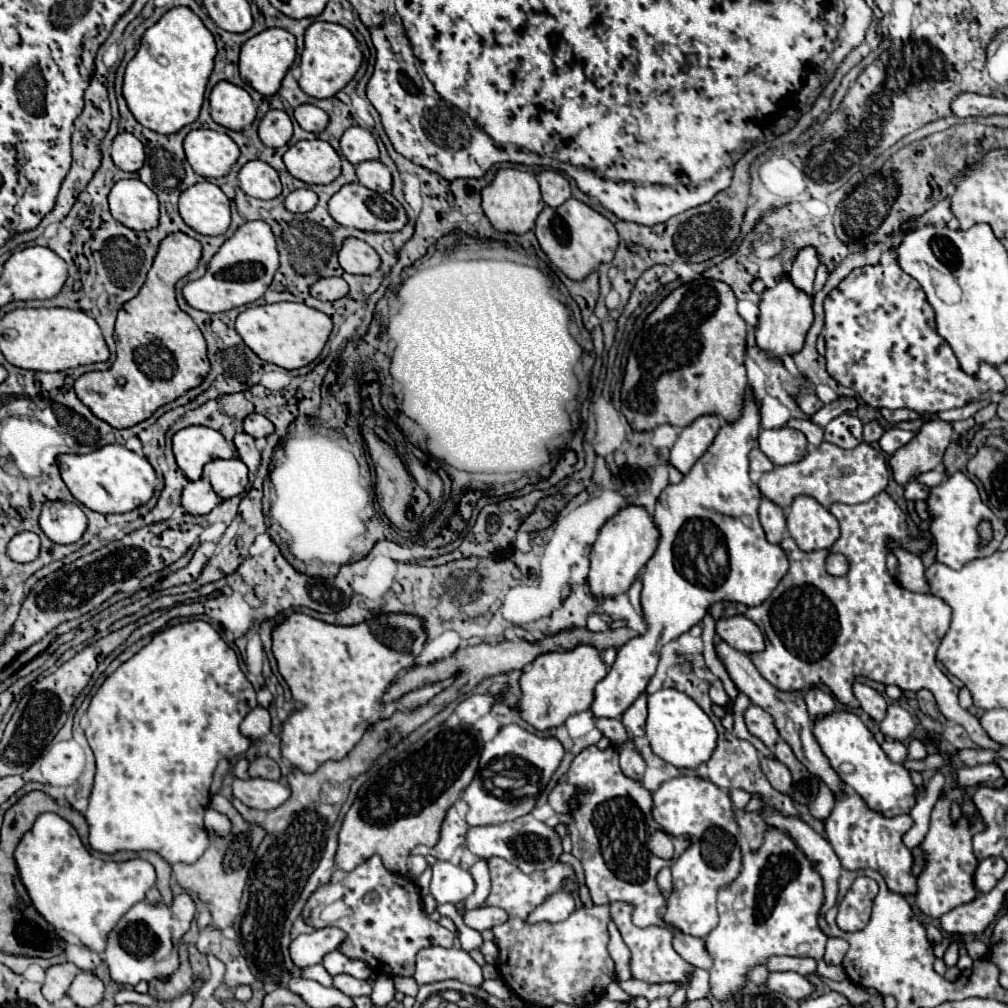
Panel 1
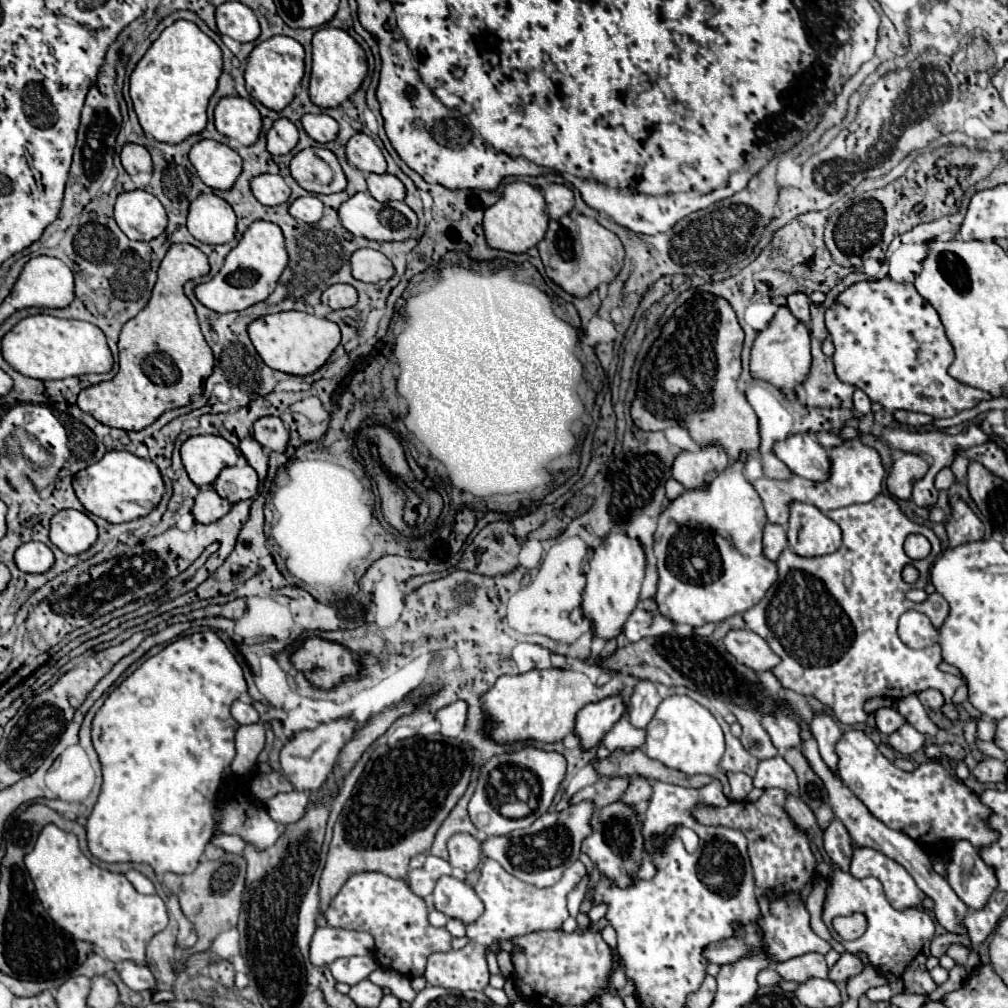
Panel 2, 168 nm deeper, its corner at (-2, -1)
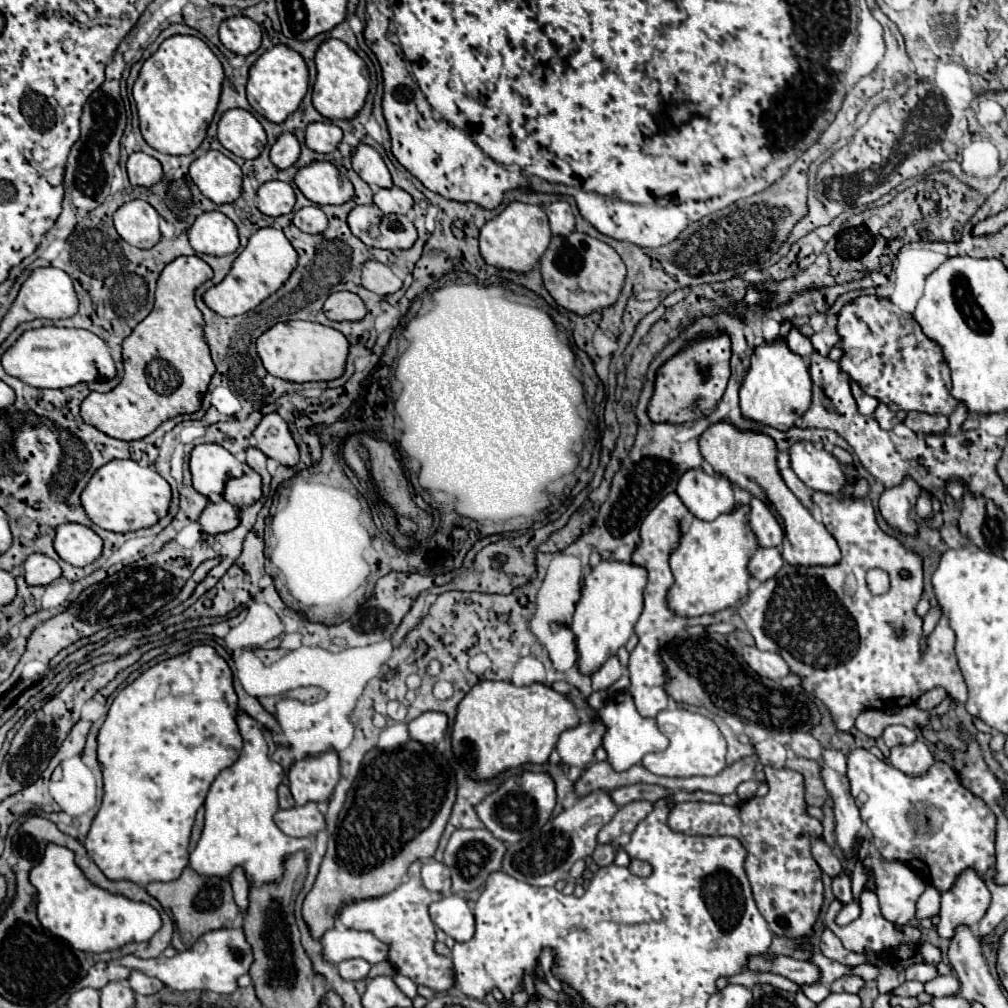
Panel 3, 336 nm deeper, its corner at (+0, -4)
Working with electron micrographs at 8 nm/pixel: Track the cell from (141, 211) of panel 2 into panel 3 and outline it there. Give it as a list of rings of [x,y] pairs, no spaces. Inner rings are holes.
[[[131,200],[115,212],[115,228],[119,236],[135,248],[151,248],[159,242],[159,220],[157,210],[145,200]]]

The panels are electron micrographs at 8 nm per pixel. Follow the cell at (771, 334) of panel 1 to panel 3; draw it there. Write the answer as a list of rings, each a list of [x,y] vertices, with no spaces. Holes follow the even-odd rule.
[[[785,340],[761,344],[751,358],[751,368],[741,384],[739,398],[741,398],[741,414],[745,418],[787,432],[791,426],[795,426],[795,422],[803,416],[803,412],[807,412],[807,406],[811,404],[809,368],[801,356],[793,354],[787,348]]]

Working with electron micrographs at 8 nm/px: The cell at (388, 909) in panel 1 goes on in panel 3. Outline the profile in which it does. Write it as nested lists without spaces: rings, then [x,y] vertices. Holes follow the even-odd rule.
[[[413,862],[409,868],[409,880],[401,884],[397,890],[373,898],[373,900],[361,900],[351,902],[341,908],[339,922],[351,930],[367,930],[375,934],[379,940],[391,946],[389,960],[397,968],[397,972],[409,976],[415,984],[429,986],[437,992],[447,992],[455,986],[455,974],[453,974],[453,962],[451,958],[439,956],[433,950],[435,944],[435,924],[429,918],[429,904],[437,902],[441,898],[441,892],[431,892],[423,886],[421,880],[421,862]]]

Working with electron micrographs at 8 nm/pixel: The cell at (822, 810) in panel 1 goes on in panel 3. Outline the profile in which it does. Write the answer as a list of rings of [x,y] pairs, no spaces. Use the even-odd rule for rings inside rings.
[[[845,872],[833,880],[833,894],[843,906],[853,900],[853,896],[851,896],[851,878]]]

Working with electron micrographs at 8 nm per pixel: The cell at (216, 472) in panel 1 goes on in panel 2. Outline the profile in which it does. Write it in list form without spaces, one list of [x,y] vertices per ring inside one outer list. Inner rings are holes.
[[[249,465],[225,467],[217,475],[213,487],[221,497],[229,499],[229,503],[239,503],[257,493],[257,473]]]

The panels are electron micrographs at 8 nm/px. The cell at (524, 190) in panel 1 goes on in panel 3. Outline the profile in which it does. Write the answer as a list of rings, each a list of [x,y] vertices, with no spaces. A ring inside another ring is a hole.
[[[521,202],[509,204],[497,218],[485,222],[479,236],[479,248],[483,260],[495,268],[511,270],[517,274],[531,272],[539,264],[539,258],[547,250],[549,242],[551,242],[551,230],[545,210],[541,206]]]

